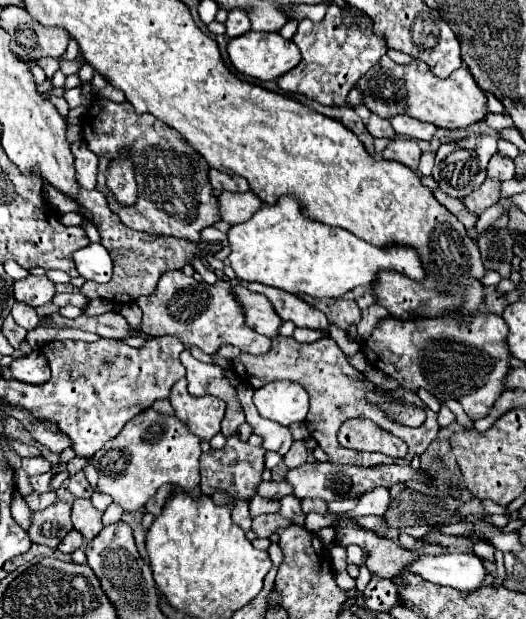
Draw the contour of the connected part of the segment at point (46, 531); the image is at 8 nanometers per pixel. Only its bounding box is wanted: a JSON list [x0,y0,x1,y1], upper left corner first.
[28,498,72,548]

